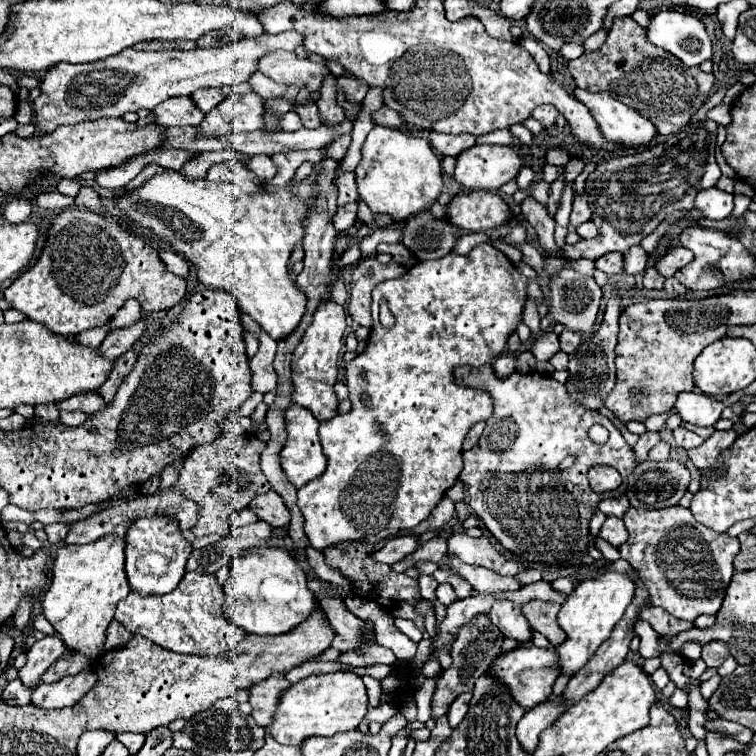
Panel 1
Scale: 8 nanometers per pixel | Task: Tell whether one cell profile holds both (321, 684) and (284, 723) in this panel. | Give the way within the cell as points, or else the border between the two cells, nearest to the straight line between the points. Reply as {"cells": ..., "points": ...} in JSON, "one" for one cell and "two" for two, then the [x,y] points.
{"cells":"one","points":[[323,686]]}

